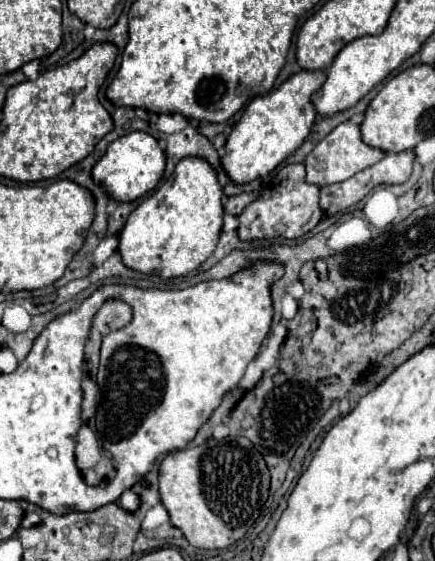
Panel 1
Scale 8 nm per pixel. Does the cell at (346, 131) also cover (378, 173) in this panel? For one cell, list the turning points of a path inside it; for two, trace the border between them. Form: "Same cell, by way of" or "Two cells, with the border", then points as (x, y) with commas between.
Two cells, with the border (336, 183), (343, 182), (343, 180), (351, 178), (357, 172), (373, 166), (373, 164), (376, 164), (383, 158), (384, 153)

